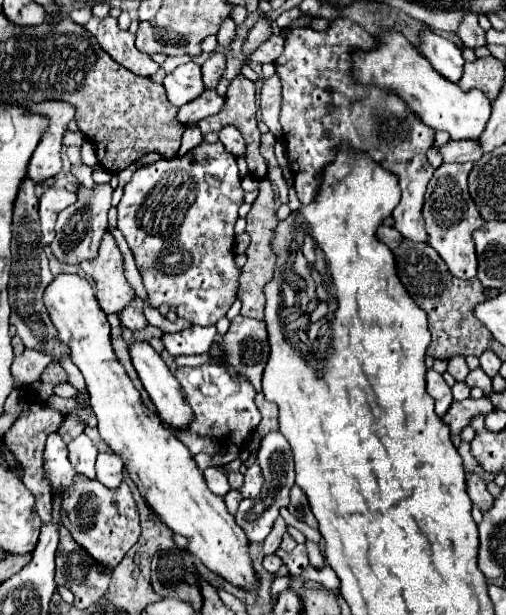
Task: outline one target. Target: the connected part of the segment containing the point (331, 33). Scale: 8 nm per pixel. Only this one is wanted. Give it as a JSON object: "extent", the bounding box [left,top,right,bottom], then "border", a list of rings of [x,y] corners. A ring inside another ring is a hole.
{"extent":[274,19,434,243],"border":[[[336,19],[330,21],[330,27],[326,31],[314,31],[310,27],[296,27],[290,31],[284,43],[282,55],[274,61],[276,75],[282,81],[282,113],[280,113],[280,125],[284,131],[284,143],[288,153],[290,169],[294,171],[294,187],[298,193],[298,199],[302,203],[310,203],[316,193],[316,175],[324,165],[328,165],[334,159],[334,147],[340,141],[348,141],[354,149],[366,151],[376,163],[386,167],[398,177],[402,199],[398,207],[394,209],[394,227],[412,241],[428,243],[428,233],[424,231],[424,217],[422,217],[422,205],[424,205],[424,191],[426,185],[434,173],[434,167],[430,165],[426,151],[434,145],[434,131],[418,121],[418,117],[392,93],[376,89],[376,87],[358,87],[350,79],[350,51],[352,49],[370,49],[374,45],[374,37],[366,33],[362,27],[358,27],[350,19]]]}

